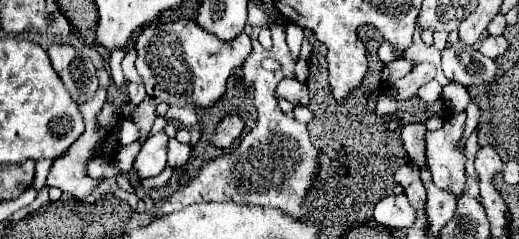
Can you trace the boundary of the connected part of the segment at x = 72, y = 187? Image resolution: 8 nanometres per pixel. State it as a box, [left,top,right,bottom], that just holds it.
[45,87,105,201]

